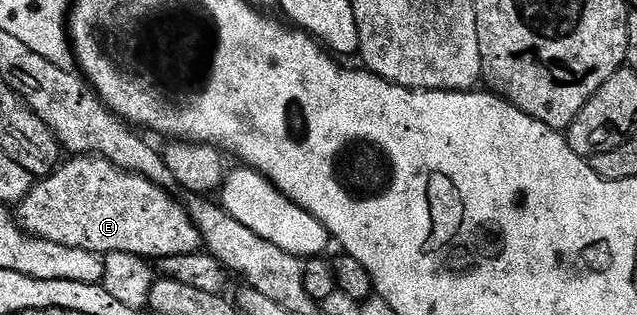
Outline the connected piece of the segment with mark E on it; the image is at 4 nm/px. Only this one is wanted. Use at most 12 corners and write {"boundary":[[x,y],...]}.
{"boundary":[[77,155],[17,204],[57,245],[158,261],[200,250],[168,188]]}

